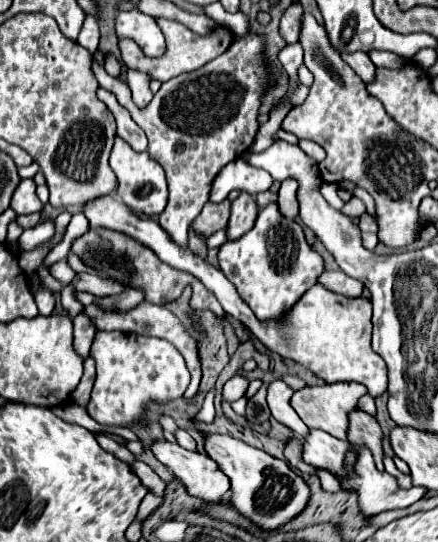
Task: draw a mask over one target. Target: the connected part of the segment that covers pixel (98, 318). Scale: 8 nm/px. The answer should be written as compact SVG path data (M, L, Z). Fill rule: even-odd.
M141 302L139 306L135 306L133 310L127 310L127 312L107 312L107 310L99 308L97 304L91 304L91 306L85 308L85 314L93 320L93 324L99 330L119 330L119 332L133 332L133 334L143 334L143 336L155 336L155 338L171 340L171 344L175 344L175 348L179 348L179 352L183 354L183 358L187 362L187 368L191 372L191 384L189 384L189 388L187 388L187 392L183 396L185 398L193 398L197 394L199 382L201 382L201 366L199 366L199 358L197 358L195 340L185 332L185 328L177 320L177 316L173 316L165 306L155 306L155 304Z

